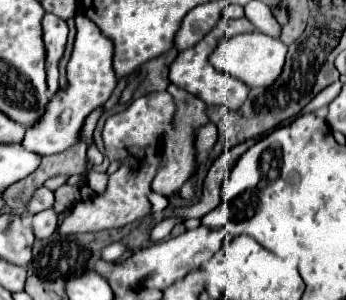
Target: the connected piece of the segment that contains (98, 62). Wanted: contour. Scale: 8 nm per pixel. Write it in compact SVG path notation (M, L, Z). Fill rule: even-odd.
M84 18L84 22L80 22L80 34L76 34L74 50L68 62L68 88L60 90L58 96L50 100L50 108L46 108L46 116L42 116L40 124L26 130L26 136L22 140L24 150L34 152L38 156L46 156L58 154L78 142L78 132L82 128L84 118L94 108L102 106L118 84L112 58L114 58L112 40L104 36L102 30L90 18Z

